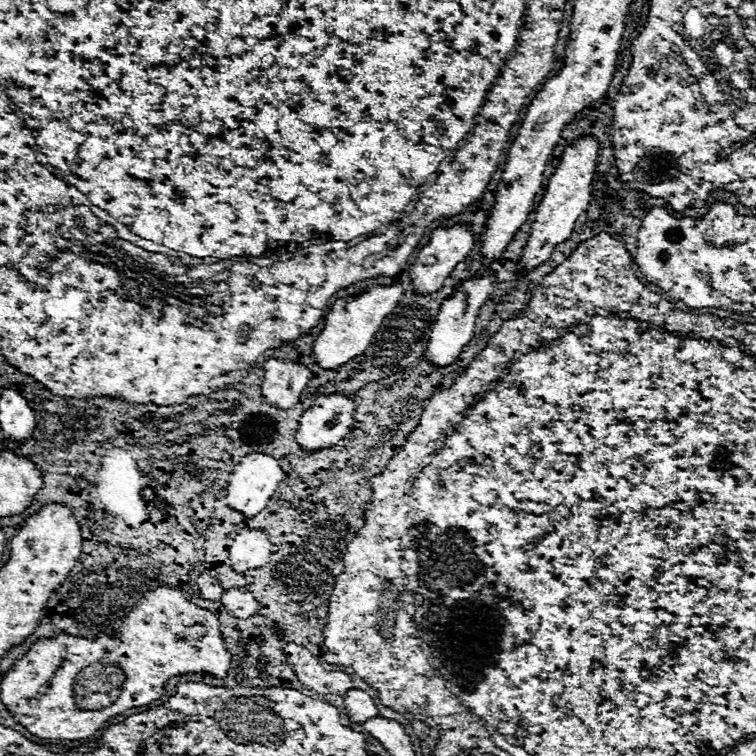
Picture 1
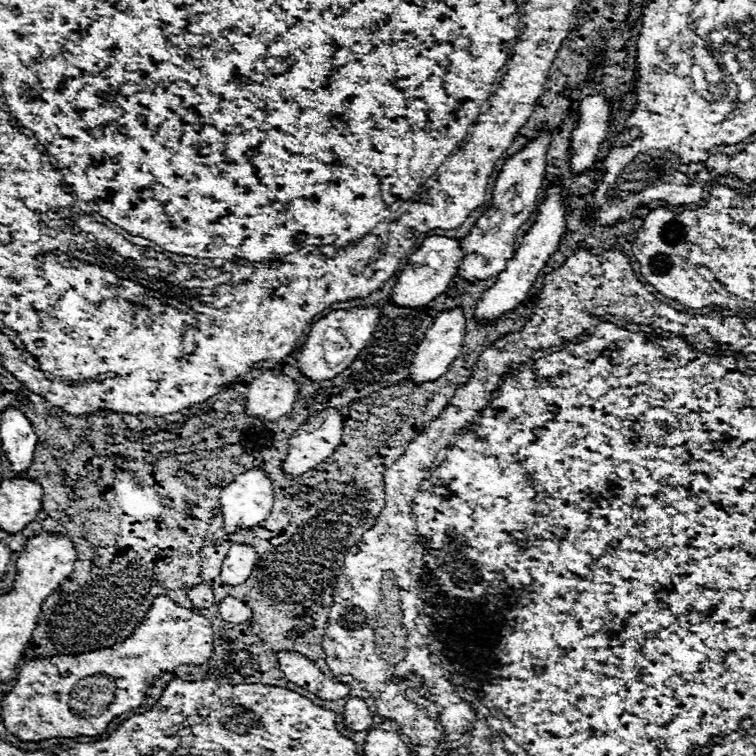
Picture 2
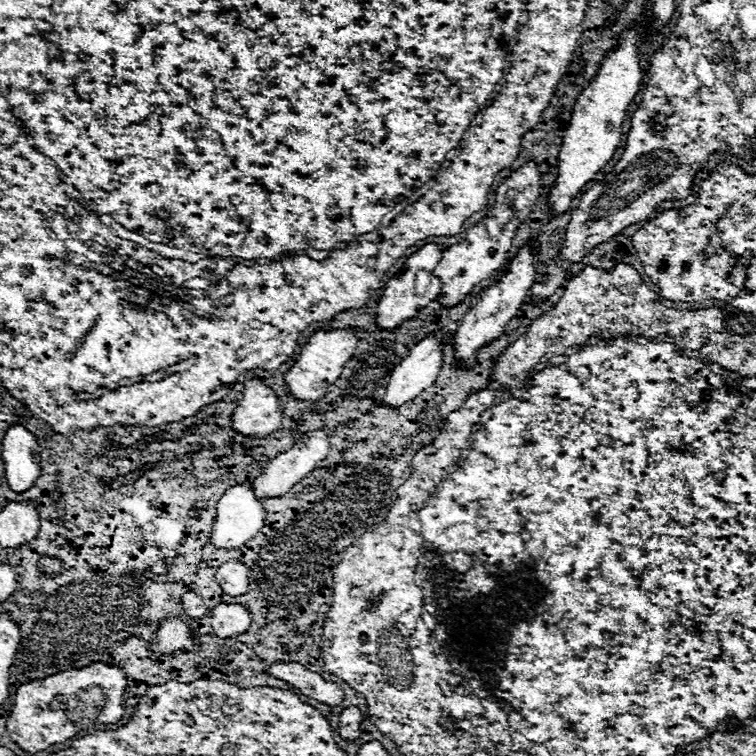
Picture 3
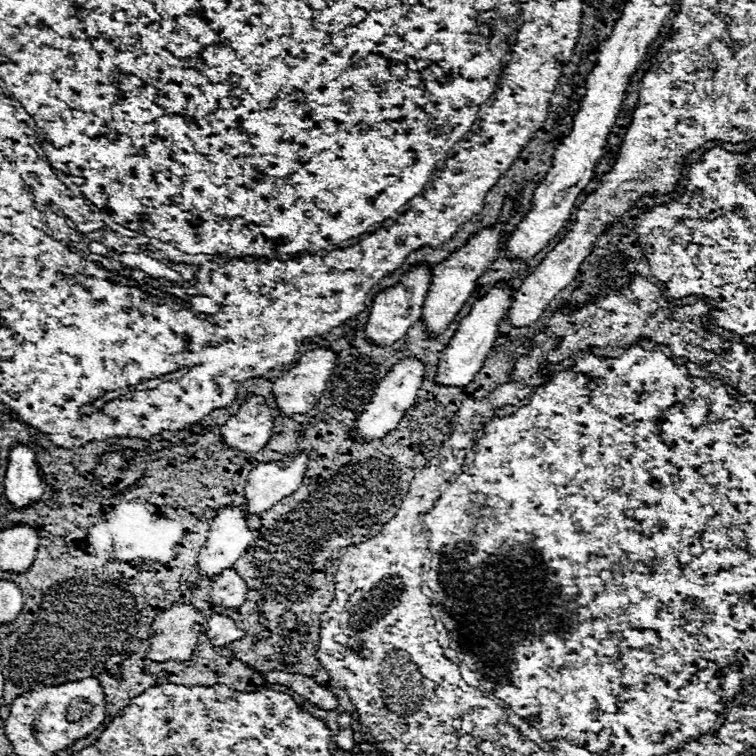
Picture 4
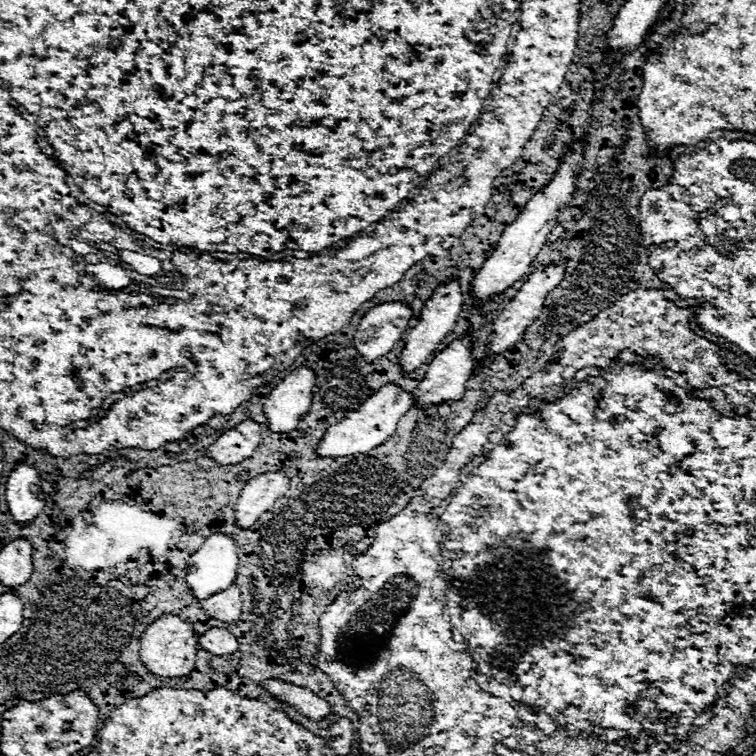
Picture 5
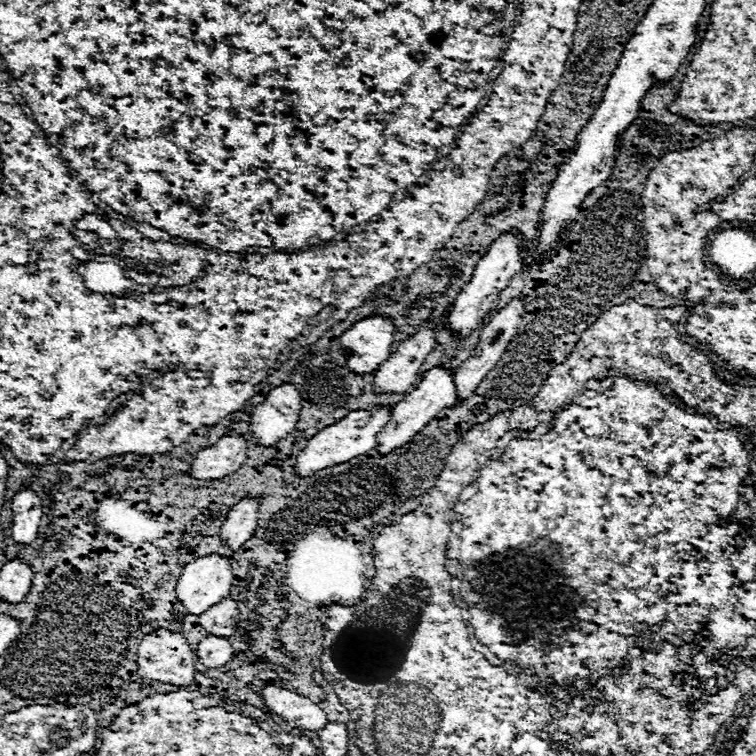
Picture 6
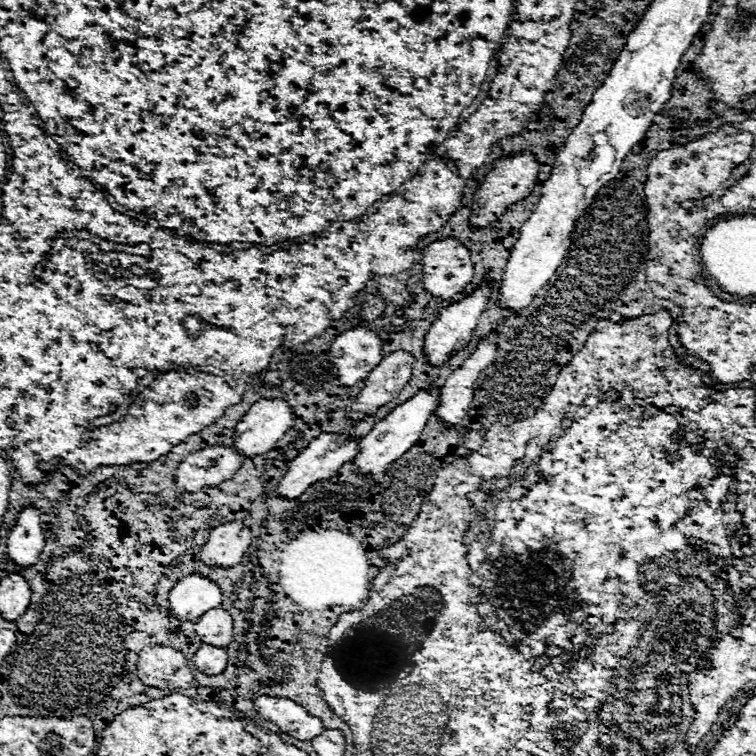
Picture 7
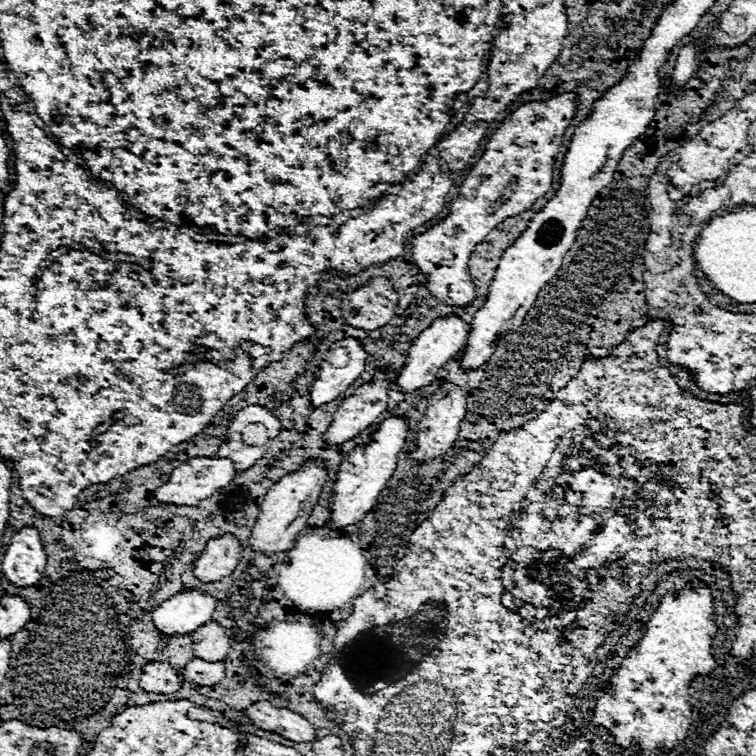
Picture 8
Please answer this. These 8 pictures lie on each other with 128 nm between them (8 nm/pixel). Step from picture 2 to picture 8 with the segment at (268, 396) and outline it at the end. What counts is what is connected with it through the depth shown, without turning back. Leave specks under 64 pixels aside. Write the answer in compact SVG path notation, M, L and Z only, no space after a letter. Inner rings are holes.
M202 456L202 458L190 458L188 462L182 462L178 468L172 470L170 478L166 484L162 484L156 492L154 498L166 504L178 504L178 506L196 506L198 500L208 498L210 494L214 494L218 488L224 488L226 484L230 484L230 480L234 480L236 470L234 470L234 462L230 458L218 458L218 456Z

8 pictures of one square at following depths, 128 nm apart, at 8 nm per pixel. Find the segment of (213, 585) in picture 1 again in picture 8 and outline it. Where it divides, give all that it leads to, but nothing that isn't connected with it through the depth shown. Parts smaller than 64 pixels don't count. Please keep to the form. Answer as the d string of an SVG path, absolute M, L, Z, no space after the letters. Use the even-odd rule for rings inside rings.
M148 662L140 674L140 688L154 694L172 694L182 686L182 680L182 674L168 662Z

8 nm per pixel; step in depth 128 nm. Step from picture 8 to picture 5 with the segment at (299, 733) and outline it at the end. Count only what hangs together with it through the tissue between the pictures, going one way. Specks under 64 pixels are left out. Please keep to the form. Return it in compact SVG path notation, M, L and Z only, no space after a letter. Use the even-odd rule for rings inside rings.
M268 678L268 680L262 682L262 686L270 694L280 698L282 702L288 702L290 706L294 706L296 712L308 716L310 720L318 722L318 720L324 720L330 714L330 704L308 688L288 684L288 682L278 680L278 678Z

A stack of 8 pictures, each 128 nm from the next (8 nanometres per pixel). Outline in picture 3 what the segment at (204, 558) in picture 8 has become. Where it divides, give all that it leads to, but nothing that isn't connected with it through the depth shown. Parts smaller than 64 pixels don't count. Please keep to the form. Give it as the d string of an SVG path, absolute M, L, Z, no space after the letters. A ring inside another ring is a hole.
M308 430L306 434L302 434L296 444L278 454L274 460L270 460L264 468L264 474L254 478L252 484L254 484L254 490L256 490L256 496L258 498L272 498L272 496L280 496L280 494L286 494L294 484L298 484L304 476L308 476L308 472L314 470L314 466L318 462L322 462L330 452L330 440L328 440L328 434L324 430Z

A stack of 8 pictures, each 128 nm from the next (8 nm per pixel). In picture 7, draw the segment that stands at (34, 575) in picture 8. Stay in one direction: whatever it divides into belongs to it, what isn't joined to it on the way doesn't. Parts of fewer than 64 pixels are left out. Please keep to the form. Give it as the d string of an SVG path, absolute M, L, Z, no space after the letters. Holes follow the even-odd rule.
M34 506L24 508L8 536L8 558L18 566L30 566L36 562L44 546L44 534L40 526L40 510Z

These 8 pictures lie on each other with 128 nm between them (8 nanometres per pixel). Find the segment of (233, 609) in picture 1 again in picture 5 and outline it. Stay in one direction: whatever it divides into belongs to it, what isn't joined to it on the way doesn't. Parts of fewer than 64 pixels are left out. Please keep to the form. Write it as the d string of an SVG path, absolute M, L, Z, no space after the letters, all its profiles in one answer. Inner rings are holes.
M210 628L206 630L200 638L198 638L198 644L214 654L214 656L222 656L222 654L234 654L238 650L238 640L236 636L232 636L230 630L226 628Z

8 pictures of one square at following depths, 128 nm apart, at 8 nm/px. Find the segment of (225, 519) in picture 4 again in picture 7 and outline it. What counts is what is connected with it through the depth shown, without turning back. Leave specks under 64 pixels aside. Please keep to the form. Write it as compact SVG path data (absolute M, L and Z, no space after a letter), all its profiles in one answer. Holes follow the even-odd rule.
M192 572L176 582L168 596L170 612L182 620L200 618L206 610L222 606L222 592L218 584L204 578L200 572Z

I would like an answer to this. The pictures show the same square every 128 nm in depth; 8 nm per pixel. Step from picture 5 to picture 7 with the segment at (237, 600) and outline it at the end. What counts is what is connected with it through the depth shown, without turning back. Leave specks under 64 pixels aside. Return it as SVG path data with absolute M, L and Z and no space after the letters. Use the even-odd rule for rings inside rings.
M212 608L200 616L196 632L204 638L202 642L226 648L232 642L232 616L224 608Z

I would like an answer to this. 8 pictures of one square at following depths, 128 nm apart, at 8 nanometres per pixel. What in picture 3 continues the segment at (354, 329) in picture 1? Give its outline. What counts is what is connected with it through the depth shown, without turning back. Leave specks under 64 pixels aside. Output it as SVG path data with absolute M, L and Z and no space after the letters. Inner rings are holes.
M344 328L344 330L314 330L302 348L298 360L286 374L286 384L290 394L294 394L298 400L318 400L328 392L328 386L338 380L344 364L354 356L358 348L360 338L356 336L356 330Z

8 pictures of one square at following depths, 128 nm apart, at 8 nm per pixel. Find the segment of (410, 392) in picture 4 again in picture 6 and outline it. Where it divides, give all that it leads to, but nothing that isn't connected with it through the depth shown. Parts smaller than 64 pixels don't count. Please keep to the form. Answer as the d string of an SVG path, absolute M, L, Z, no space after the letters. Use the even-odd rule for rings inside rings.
M388 404L388 406L378 406L376 410L354 410L348 416L344 416L342 420L338 420L336 424L326 426L324 430L320 430L310 440L310 444L298 454L298 460L296 460L296 472L298 472L298 476L310 476L316 470L322 470L322 468L328 468L328 466L340 464L340 462L346 462L350 458L362 456L368 450L376 448L376 444L378 444L376 436L390 422L392 408L394 406Z

